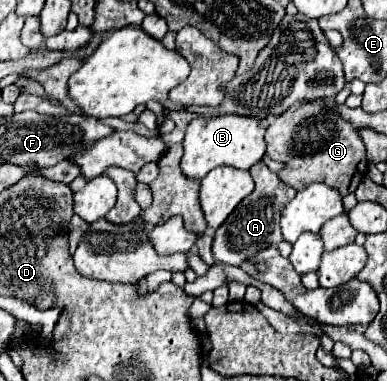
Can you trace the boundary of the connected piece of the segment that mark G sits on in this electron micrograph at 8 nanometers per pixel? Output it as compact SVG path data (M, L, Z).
M307 102L301 106L291 106L281 114L265 134L267 156L271 160L285 162L287 168L279 174L283 182L301 190L313 182L325 182L347 196L359 184L359 174L367 172L367 150L363 138L357 130L349 128L349 122L337 118L333 110L321 106L321 102Z

